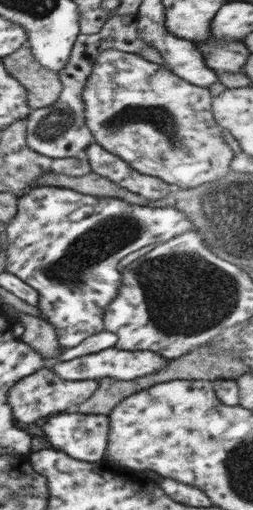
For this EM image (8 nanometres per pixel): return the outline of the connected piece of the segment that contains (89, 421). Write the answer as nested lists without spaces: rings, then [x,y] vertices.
[[[60,412],[39,423],[39,429],[43,429],[42,436],[45,437],[47,443],[51,443],[54,450],[62,451],[73,459],[93,463],[104,457],[110,430],[110,418],[103,414]]]

